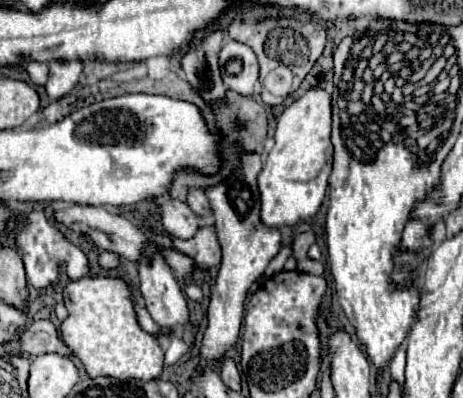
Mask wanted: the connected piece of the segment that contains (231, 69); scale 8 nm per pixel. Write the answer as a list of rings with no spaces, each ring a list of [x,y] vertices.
[[[227,40],[219,54],[221,78],[229,90],[253,96],[259,84],[259,64],[253,50],[237,40]]]

